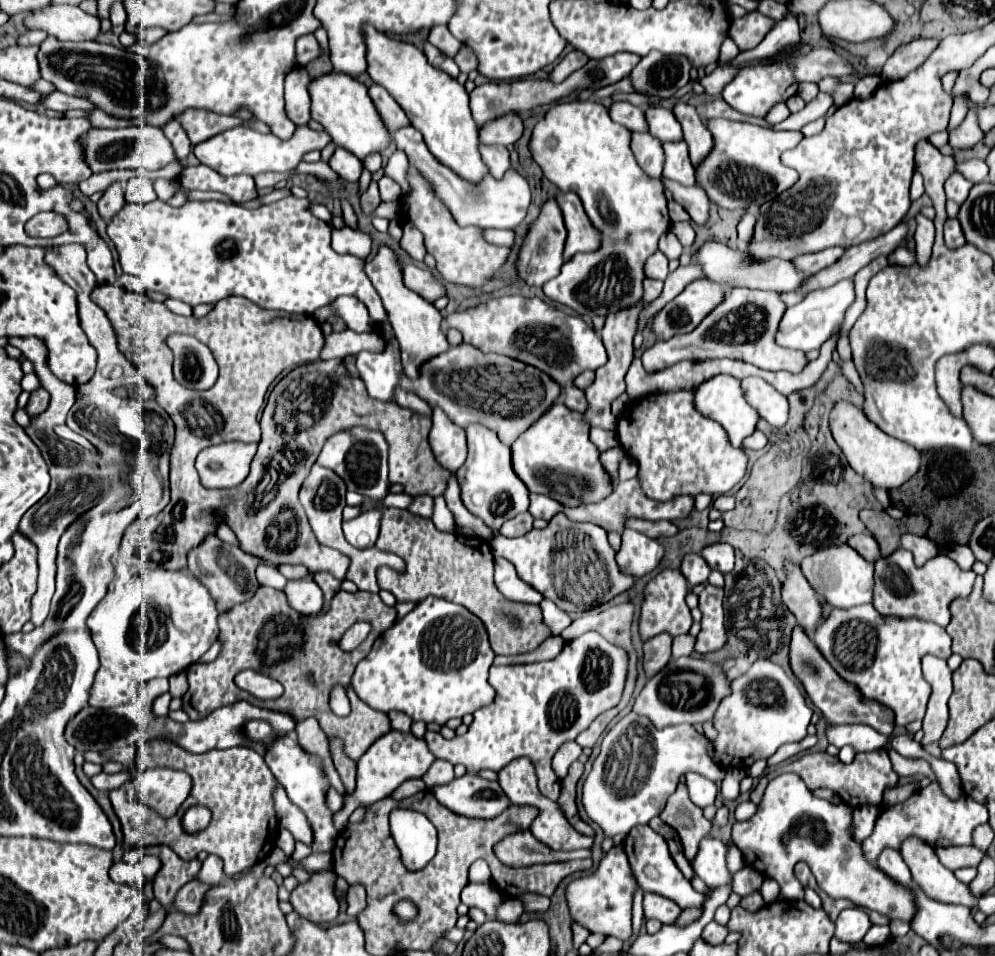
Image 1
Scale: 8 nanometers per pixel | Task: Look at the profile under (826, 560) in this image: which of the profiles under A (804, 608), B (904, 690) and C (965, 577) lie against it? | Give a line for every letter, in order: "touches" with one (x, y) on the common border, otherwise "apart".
A: touches (812, 587)
B: touches (850, 607)
C: touches (873, 584)

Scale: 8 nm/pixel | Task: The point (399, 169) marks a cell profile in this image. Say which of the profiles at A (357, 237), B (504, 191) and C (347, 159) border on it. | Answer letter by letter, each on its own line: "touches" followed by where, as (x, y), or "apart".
A: apart
B: touches (405, 153)
C: apart

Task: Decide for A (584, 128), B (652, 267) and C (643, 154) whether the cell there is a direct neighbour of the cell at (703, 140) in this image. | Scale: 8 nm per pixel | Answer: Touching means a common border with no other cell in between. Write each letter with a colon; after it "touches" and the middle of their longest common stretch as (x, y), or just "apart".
A: apart
B: apart
C: apart

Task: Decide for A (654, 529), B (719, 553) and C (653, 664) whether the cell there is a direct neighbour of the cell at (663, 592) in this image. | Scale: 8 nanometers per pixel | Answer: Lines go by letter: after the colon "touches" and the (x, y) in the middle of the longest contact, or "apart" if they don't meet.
A: apart
B: apart
C: touches (660, 633)

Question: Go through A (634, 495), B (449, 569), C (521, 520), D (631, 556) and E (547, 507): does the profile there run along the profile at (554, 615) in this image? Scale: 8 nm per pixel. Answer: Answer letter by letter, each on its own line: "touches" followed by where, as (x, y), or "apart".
A: apart
B: touches (544, 621)
C: apart
D: apart
E: apart

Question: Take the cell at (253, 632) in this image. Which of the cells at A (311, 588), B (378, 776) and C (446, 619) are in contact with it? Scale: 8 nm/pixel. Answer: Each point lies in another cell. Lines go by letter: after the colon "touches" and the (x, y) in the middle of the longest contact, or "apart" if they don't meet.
A: touches (293, 607)
B: touches (373, 743)
C: touches (355, 670)

